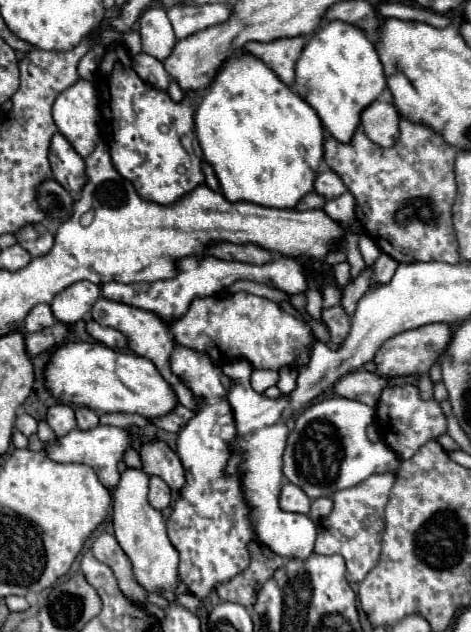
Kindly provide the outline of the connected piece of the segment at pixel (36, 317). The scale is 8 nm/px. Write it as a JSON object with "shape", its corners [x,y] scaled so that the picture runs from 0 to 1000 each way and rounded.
{"shape":[[[85,479],[85,483],[72,483],[64,489],[64,495],[55,498],[55,508],[51,508],[51,521],[59,527],[76,527],[76,524],[89,524],[98,517],[110,517],[119,511],[115,498],[110,498],[110,489],[106,483],[98,479]]]}

